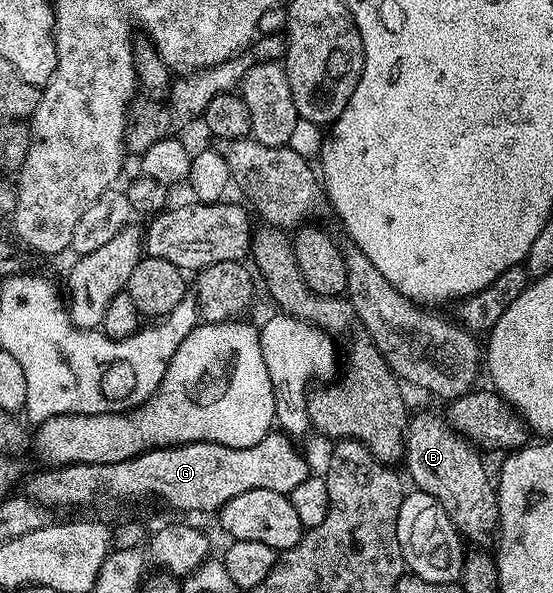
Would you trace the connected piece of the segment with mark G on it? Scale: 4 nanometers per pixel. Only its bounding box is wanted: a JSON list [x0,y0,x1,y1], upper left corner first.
[23,433,310,512]

